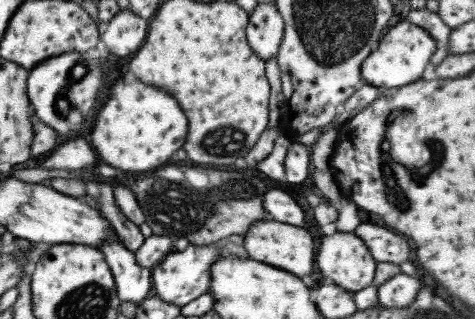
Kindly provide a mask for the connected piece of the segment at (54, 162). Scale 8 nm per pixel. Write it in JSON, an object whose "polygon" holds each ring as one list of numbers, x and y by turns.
{"polygon":[[82,139,66,142,51,151,49,157,41,161,44,169,64,169,70,172,83,173,94,161,94,153,90,145]]}

